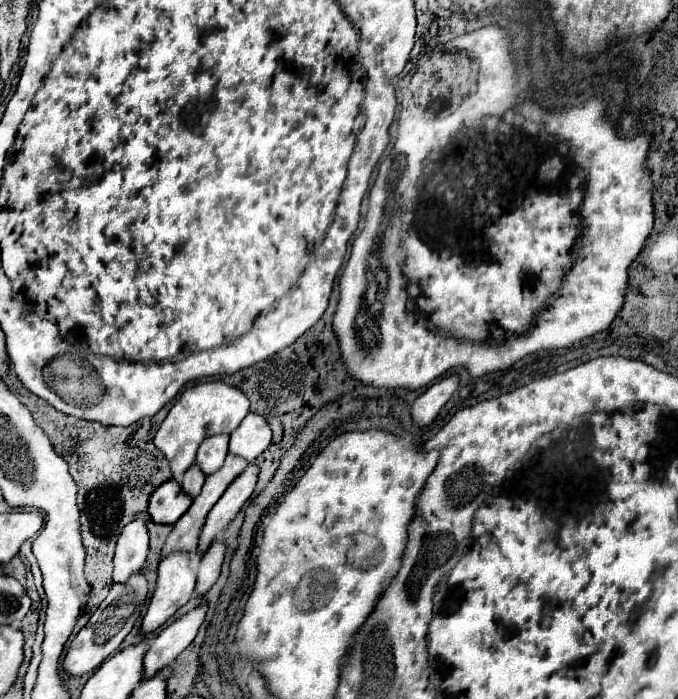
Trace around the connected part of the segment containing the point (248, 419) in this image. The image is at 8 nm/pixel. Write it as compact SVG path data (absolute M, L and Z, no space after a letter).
M248 413L242 423L230 433L230 453L244 457L252 463L260 457L272 441L272 431L266 419L256 413Z

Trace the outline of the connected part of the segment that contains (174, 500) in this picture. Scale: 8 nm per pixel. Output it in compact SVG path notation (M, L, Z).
M172 479L170 483L164 483L154 491L150 497L150 517L156 523L176 523L178 517L182 517L188 507L192 505L192 497L182 491L182 487Z

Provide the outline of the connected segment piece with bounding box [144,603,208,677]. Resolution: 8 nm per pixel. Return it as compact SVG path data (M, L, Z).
M200 603L182 617L178 617L174 623L170 623L166 629L162 629L150 645L150 651L146 653L144 659L144 677L154 675L168 667L198 635L200 625L204 623L208 605Z

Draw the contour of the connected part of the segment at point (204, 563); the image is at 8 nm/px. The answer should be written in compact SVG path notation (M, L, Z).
M218 537L200 559L196 595L204 595L216 583L216 579L220 575L220 567L224 563L224 555L226 555L226 541L224 541L224 537Z

